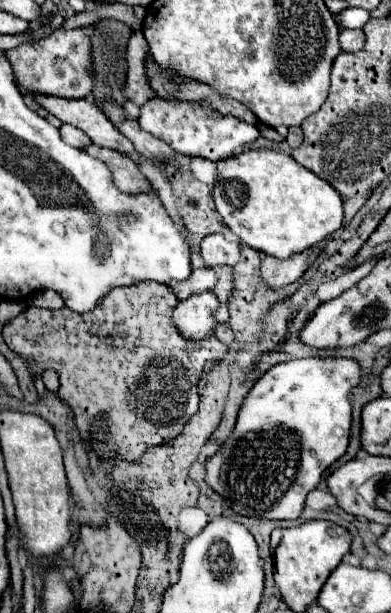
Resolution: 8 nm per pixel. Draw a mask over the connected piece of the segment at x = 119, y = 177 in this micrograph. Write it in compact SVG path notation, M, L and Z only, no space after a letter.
M86 146L84 148L90 156L102 160L112 176L114 176L114 184L122 190L122 192L142 192L148 188L148 180L146 176L140 172L140 168L124 154L116 152L116 150L108 150L108 148L100 148L100 146Z

